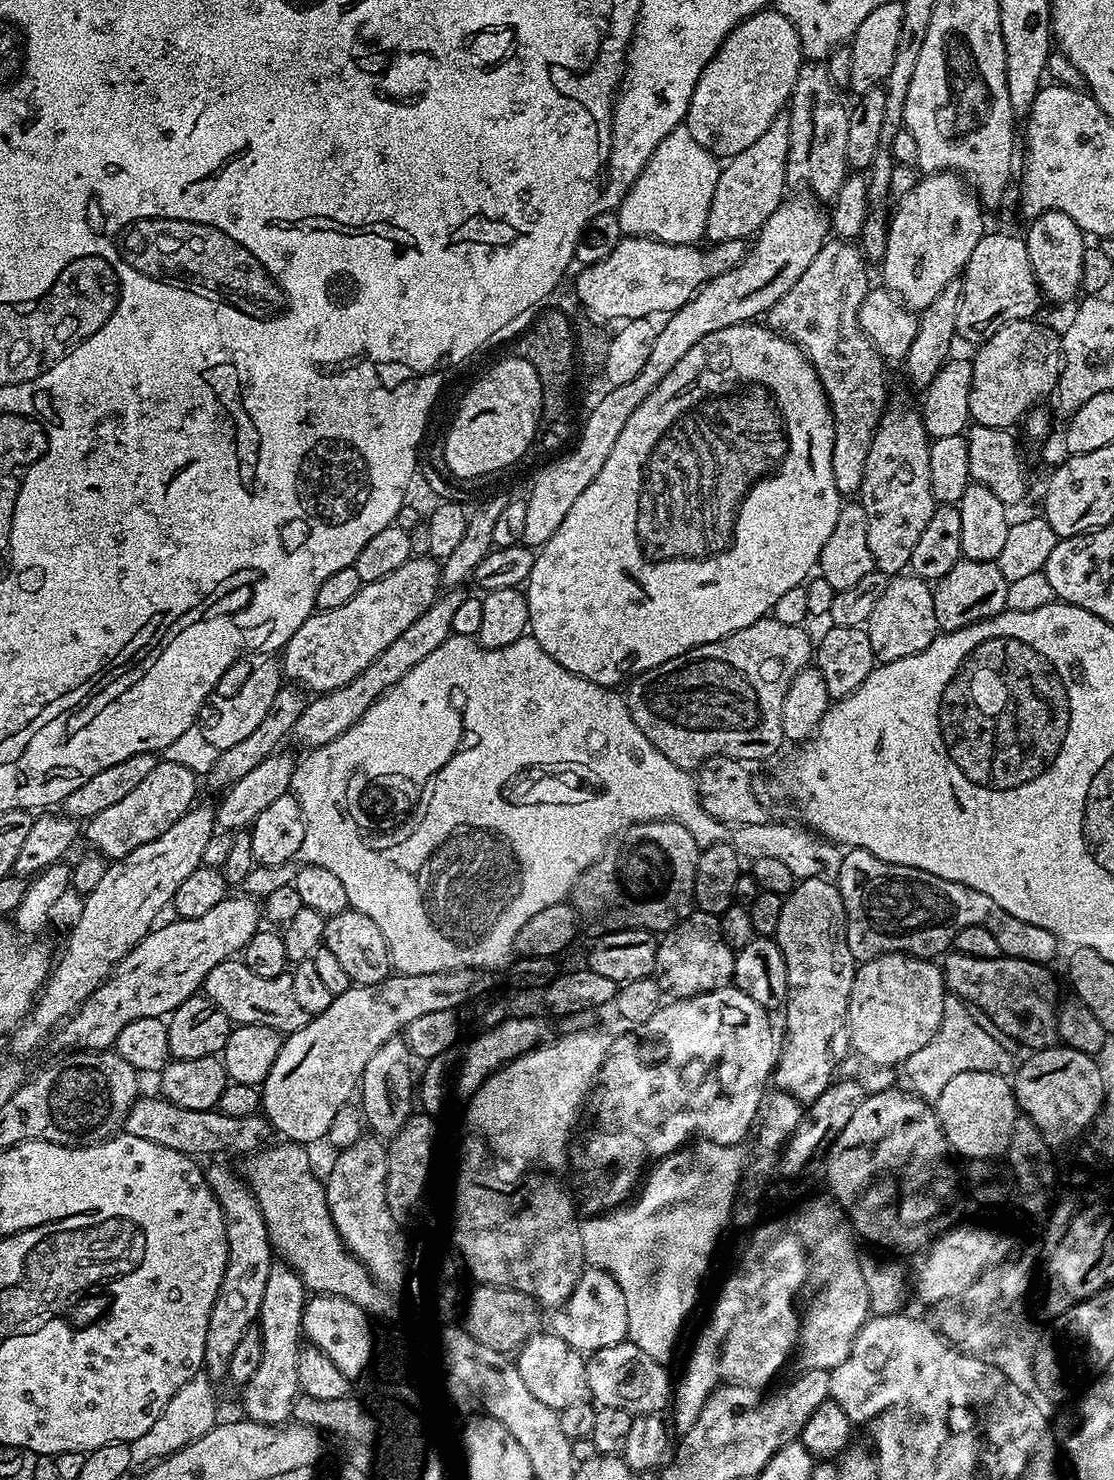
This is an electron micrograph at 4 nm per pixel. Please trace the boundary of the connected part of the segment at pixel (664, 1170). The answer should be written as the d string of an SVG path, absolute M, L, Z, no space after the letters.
M693 1143L662 1160L655 1167L657 1170L644 1193L642 1190L631 1203L597 1215L600 1216L597 1220L587 1221L586 1239L589 1245L594 1246L595 1255L596 1252L600 1255L603 1271L613 1276L630 1293L634 1305L635 1343L655 1360L668 1362L675 1354L676 1343L684 1332L684 1323L691 1318L700 1300L700 1287L708 1276L716 1243L724 1231L729 1231L734 1205L746 1176L746 1160L744 1164L740 1151L739 1147L727 1144Z

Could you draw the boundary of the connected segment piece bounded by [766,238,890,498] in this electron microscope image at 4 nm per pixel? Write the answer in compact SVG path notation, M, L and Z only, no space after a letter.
M839 238L829 239L822 246L822 250L818 250L814 262L806 266L806 274L802 274L802 278L794 282L792 289L766 313L767 327L804 349L805 356L814 366L824 392L828 395L828 405L832 411L834 426L834 450L832 451L834 482L838 486L841 497L844 498L855 497L860 491L871 440L890 400L888 384L884 381L886 361L872 344L872 337L860 329L860 307L870 287L864 264L866 264L865 257L855 243Z

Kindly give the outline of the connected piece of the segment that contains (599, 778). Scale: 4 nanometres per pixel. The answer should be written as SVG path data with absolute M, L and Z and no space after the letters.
M455 634L448 636L446 642L442 642L442 646L438 646L438 650L433 650L427 658L422 658L422 662L418 662L418 666L414 666L414 670L410 670L410 674L403 676L390 691L383 692L372 703L370 710L366 710L362 714L362 718L358 722L354 722L343 734L334 738L334 742L330 742L321 748L313 748L305 756L308 757L305 760L301 759L296 765L290 787L291 795L295 796L304 819L304 837L300 846L299 859L305 864L326 866L326 870L331 870L338 877L338 882L342 882L342 886L346 890L349 905L355 908L356 911L366 914L366 918L370 918L370 922L374 922L374 926L378 926L378 930L382 930L382 938L386 938L391 967L397 973L406 976L446 972L457 966L483 968L485 970L507 969L514 959L516 935L520 933L526 921L534 914L538 914L538 910L546 910L546 906L561 903L571 893L573 886L576 885L576 879L580 877L581 873L600 857L608 841L632 824L641 824L644 820L678 820L682 826L686 826L686 830L690 830L690 834L696 839L697 845L707 846L725 839L725 825L721 821L715 820L712 813L707 812L704 808L703 802L700 801L700 791L696 788L693 773L689 769L680 768L674 762L670 762L670 758L666 758L666 754L659 752L650 742L650 738L646 738L646 734L642 734L642 730L638 730L638 726L628 709L627 699L621 693L619 696L616 690L611 687L596 684L593 680L587 680L585 676L574 674L570 670L566 670L566 666L554 662L554 658L550 658L550 654L546 654L546 650L542 650L542 646L530 634L518 638L510 646L502 646L501 648L483 648L479 640L470 636L457 636Z

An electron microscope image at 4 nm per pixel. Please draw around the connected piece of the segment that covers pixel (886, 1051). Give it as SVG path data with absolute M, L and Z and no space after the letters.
M885 952L873 960L863 961L857 967L854 986L850 994L848 1025L852 1035L852 1048L865 1056L872 1064L903 1065L910 1054L917 1053L934 1038L943 1016L943 1000L946 993L944 973L939 963L922 956L910 956L903 952Z

